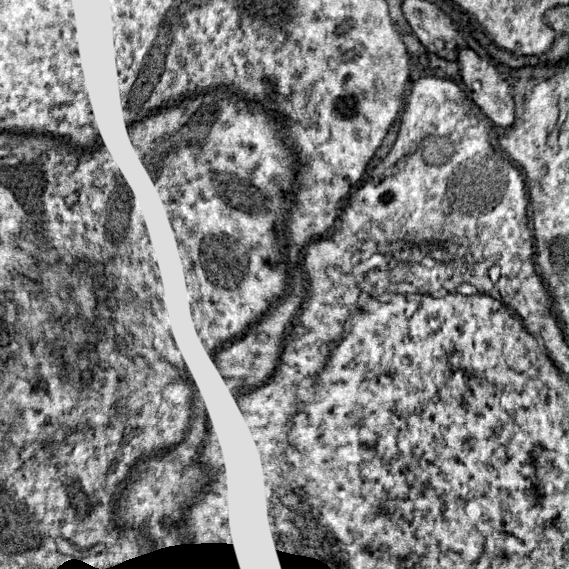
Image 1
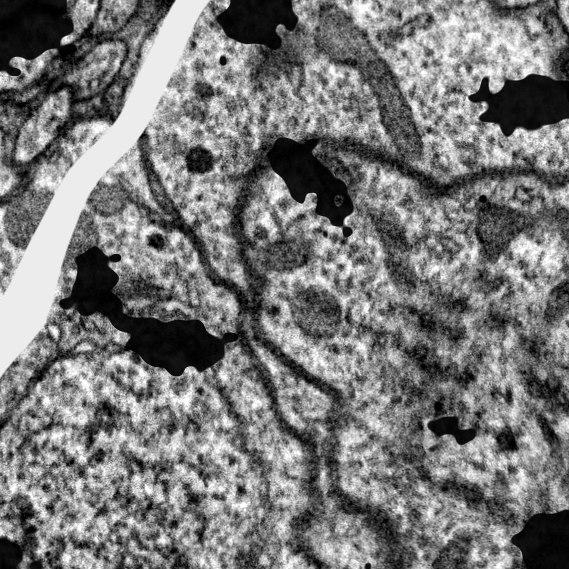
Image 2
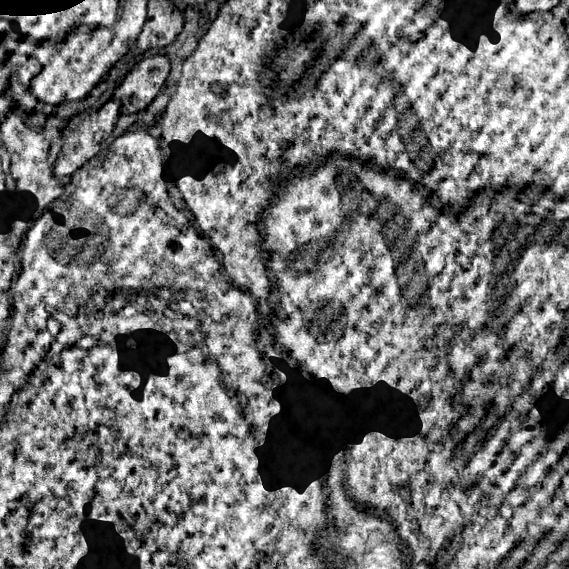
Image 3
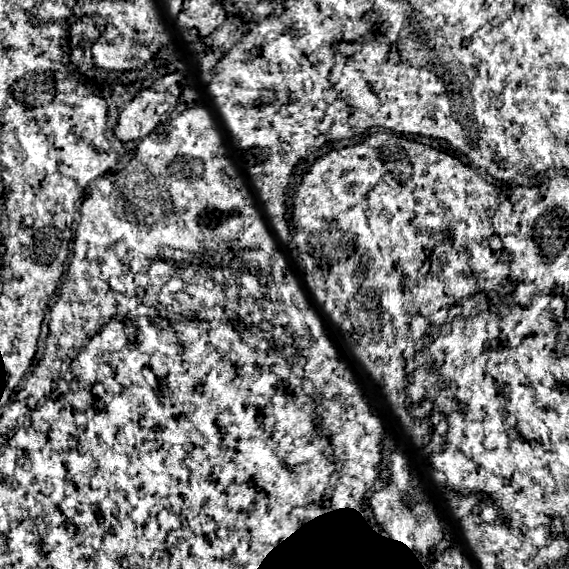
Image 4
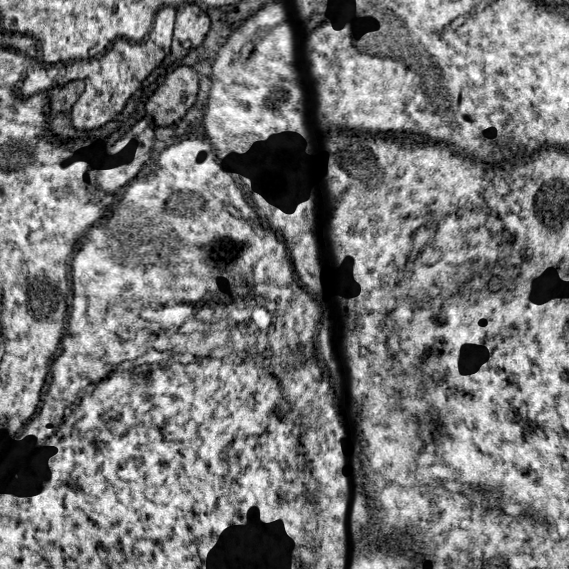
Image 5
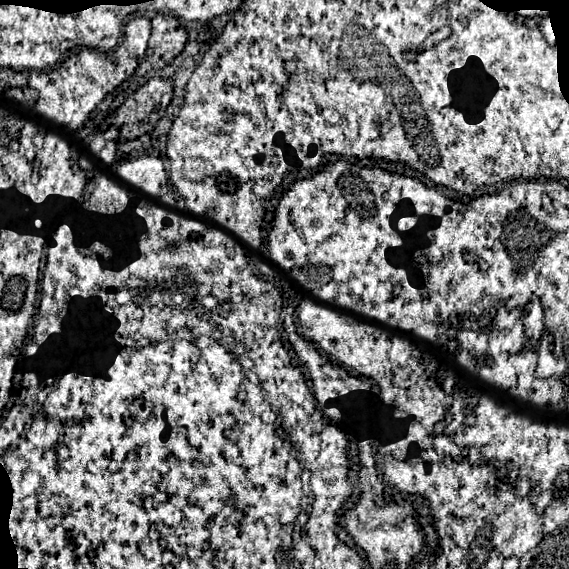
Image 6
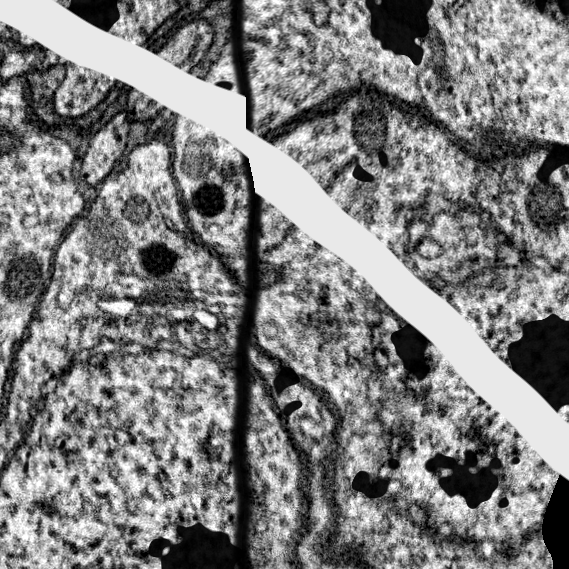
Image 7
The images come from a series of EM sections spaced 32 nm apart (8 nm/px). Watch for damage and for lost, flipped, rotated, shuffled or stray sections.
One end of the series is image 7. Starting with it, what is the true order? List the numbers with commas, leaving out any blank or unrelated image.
7, 5, 4, 6, 2, 1, 3

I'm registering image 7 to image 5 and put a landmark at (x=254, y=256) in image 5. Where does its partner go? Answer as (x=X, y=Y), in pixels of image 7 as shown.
(x=187, y=266)

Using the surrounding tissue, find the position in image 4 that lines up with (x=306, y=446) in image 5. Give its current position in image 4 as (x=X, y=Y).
(x=322, y=417)

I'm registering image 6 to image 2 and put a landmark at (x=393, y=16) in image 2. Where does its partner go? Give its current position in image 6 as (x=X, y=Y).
(x=415, y=30)

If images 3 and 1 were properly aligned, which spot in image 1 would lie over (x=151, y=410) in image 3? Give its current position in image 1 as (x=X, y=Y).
(x=413, y=355)

